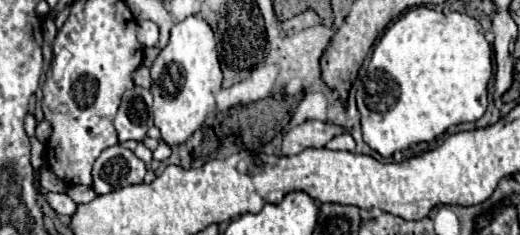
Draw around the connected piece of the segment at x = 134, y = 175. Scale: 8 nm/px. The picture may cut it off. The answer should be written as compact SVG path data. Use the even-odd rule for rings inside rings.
M110 146L106 148L92 166L92 190L96 194L106 194L124 186L140 184L144 182L146 166L140 158L134 156L134 152L122 148L122 146Z

